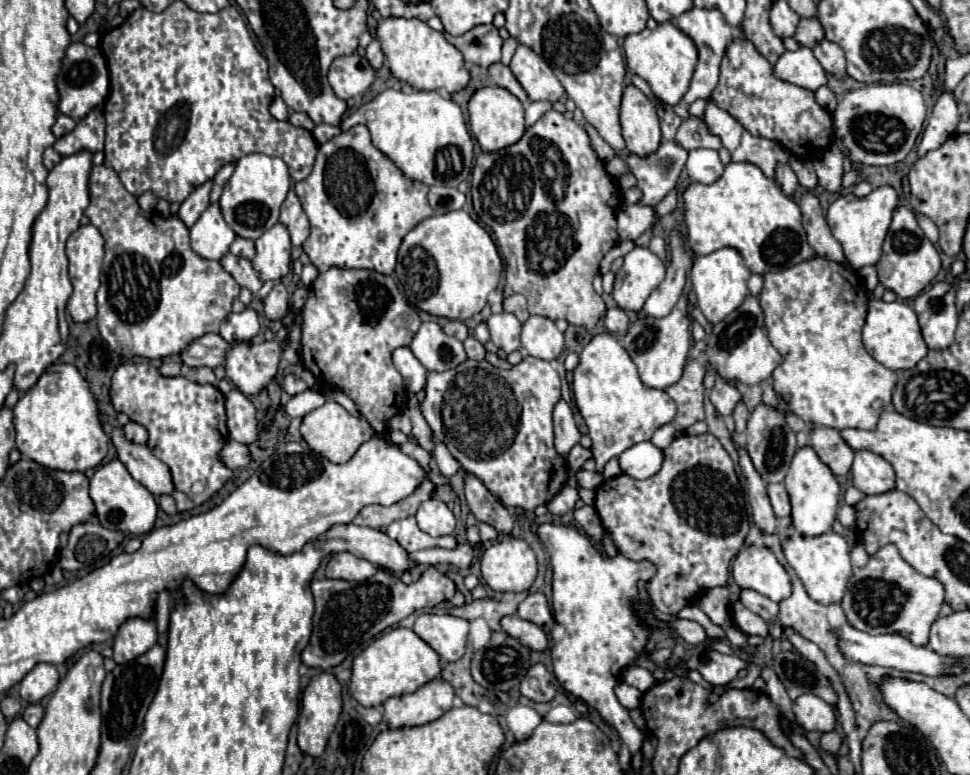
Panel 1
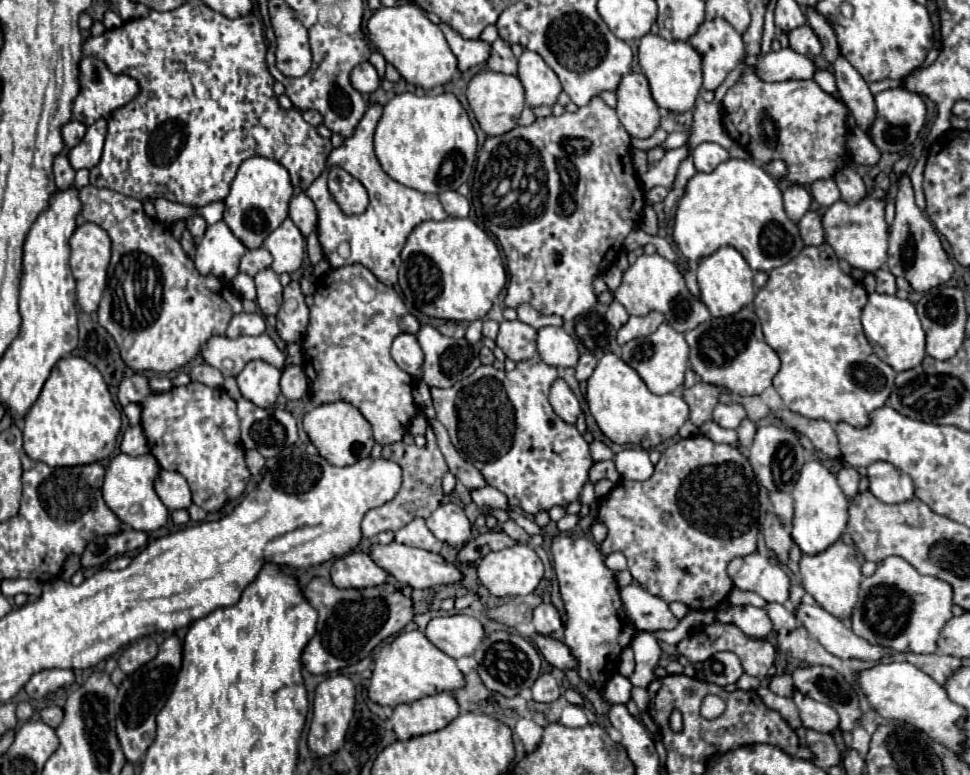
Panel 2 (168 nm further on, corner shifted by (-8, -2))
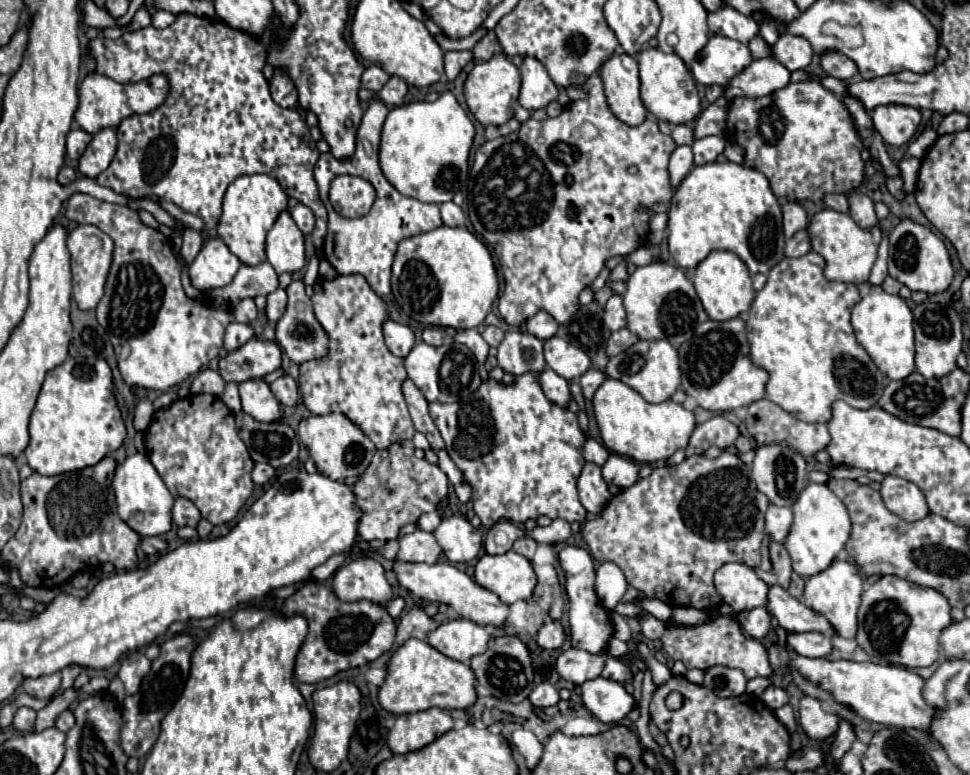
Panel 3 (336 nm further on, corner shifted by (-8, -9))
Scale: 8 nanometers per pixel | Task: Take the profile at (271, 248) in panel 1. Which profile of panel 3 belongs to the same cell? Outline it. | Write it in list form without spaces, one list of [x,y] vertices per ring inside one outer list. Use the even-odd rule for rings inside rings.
[[[288,209],[280,213],[274,227],[268,231],[266,253],[268,253],[268,263],[274,267],[278,275],[284,271],[294,273],[304,267],[306,263],[304,235],[290,217]]]

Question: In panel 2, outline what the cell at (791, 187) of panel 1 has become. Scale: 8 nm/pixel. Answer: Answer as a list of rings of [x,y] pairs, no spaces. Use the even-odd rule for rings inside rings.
[[[792,184],[784,190],[784,208],[790,216],[790,220],[798,222],[808,210],[810,210],[810,192],[804,188],[804,186],[798,186],[798,184]]]

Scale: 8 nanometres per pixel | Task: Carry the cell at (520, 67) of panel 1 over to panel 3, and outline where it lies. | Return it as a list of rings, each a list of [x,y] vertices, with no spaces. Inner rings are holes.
[[[524,57],[524,63],[520,65],[520,75],[522,75],[522,87],[520,87],[520,99],[518,103],[528,109],[542,109],[550,101],[558,99],[558,87],[546,73],[546,67],[534,59],[534,57]]]

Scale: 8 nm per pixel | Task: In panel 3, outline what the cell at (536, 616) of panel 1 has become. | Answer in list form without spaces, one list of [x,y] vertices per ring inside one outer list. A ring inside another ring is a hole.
[[[550,621],[546,625],[542,625],[542,629],[538,631],[538,645],[552,651],[552,649],[560,649],[566,641],[566,633],[560,625],[560,621]]]

